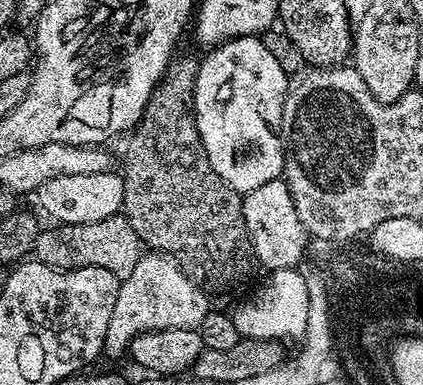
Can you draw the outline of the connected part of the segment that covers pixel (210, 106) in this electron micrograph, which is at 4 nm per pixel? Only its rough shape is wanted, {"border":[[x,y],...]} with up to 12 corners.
{"border":[[257,36],[200,59],[193,118],[221,179],[285,173],[290,75]]}

